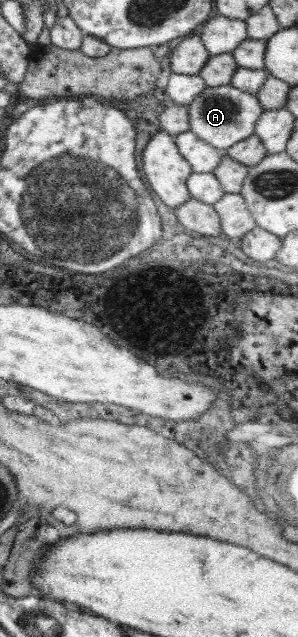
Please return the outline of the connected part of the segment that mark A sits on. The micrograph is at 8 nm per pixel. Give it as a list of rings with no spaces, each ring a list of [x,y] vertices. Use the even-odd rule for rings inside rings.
[[[233,86],[207,87],[191,101],[189,110],[190,132],[193,132],[203,143],[219,150],[227,150],[254,134],[257,120],[264,109],[256,95]]]

